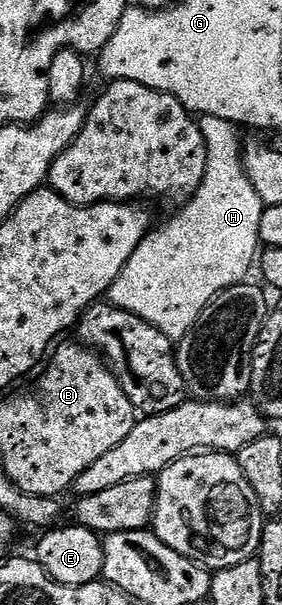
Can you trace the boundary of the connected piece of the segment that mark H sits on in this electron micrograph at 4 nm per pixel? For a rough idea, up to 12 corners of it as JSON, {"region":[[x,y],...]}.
{"region":[[228,119],[206,174],[108,294],[175,343],[260,253],[264,206]]}

